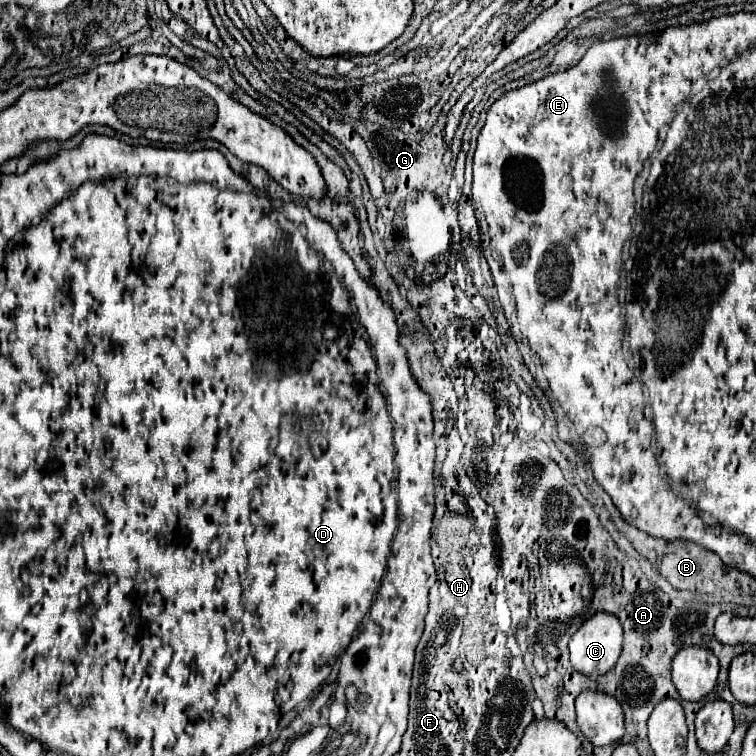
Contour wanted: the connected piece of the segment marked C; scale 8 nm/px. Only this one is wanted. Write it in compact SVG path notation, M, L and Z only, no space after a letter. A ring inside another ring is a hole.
M595 612L581 624L581 628L569 640L571 664L577 668L577 672L585 676L601 676L617 664L621 654L621 642L623 642L623 626L617 620L617 616L609 612Z

